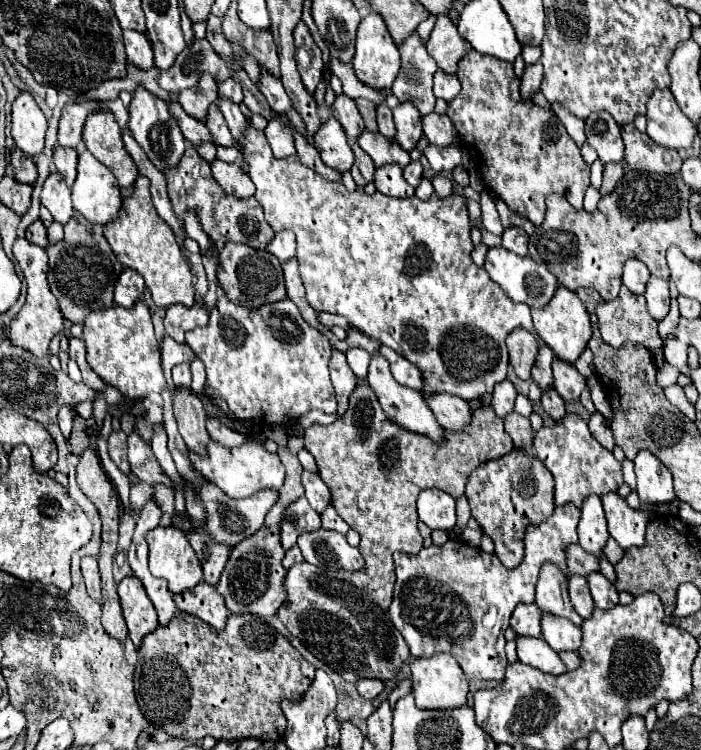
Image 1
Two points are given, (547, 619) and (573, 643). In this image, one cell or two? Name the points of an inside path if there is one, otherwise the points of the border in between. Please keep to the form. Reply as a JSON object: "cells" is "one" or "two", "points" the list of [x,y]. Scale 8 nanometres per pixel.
{"cells":"one","points":[[565,634]]}

